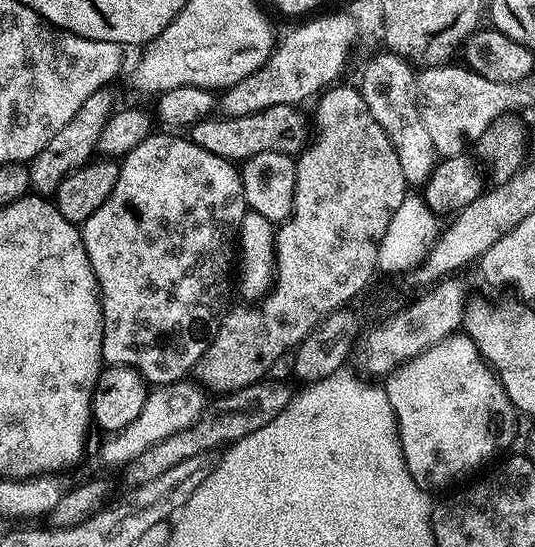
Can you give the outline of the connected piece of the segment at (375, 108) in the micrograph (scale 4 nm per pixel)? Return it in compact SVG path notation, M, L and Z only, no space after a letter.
M383 52L372 58L364 66L364 75L358 81L358 89L370 108L370 116L382 124L394 152L398 152L398 165L402 167L402 176L406 176L409 187L420 188L427 182L438 161L434 140L420 119L420 111L414 101L414 70L409 63L397 54Z

